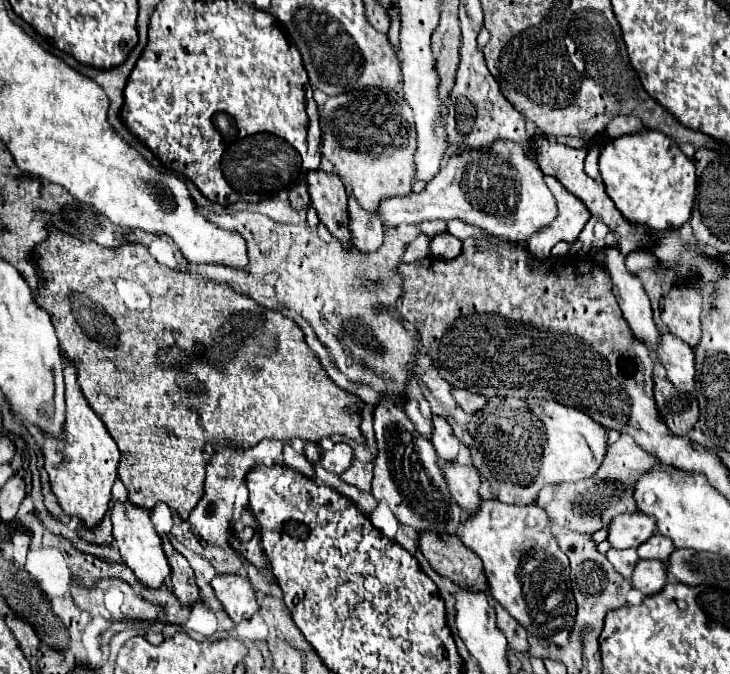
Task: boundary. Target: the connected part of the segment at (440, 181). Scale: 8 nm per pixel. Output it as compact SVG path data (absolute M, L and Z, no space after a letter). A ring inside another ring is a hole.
M496 141L482 151L448 155L440 173L424 191L406 197L386 197L382 205L378 205L376 215L386 227L460 219L502 241L528 241L558 215L556 199L542 177L540 167L526 155L524 147L512 141Z

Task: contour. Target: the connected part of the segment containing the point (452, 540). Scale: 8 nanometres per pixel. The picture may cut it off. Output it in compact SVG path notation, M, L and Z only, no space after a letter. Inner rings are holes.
M418 533L418 547L436 571L456 585L472 591L488 589L480 557L466 549L458 535L442 537L440 533Z

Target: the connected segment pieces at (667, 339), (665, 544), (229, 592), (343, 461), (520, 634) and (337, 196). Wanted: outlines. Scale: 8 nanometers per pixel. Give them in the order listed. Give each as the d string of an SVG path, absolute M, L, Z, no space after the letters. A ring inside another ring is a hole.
M664 331L658 357L666 367L668 379L674 383L674 387L682 393L694 393L694 351L682 339L672 337L668 331Z
M654 533L648 541L644 541L638 547L638 557L640 559L658 559L658 561L668 561L670 553L674 551L674 545L668 537L662 537L660 533Z
M216 575L212 579L212 589L224 611L234 623L250 619L258 611L256 591L246 577L240 575Z
M338 443L338 445L334 445L334 449L322 453L320 465L322 465L324 469L340 475L340 473L344 473L344 471L350 467L352 459L354 459L352 447L346 445L346 443Z
M494 605L496 609L496 623L498 629L504 633L504 637L508 639L508 645L514 651L528 651L528 641L526 641L526 631L522 629L522 625L518 625L518 621L514 621L514 617L510 617L506 613L506 609L502 609L502 605Z
M322 169L306 173L312 207L328 231L342 243L350 243L348 231L348 193L338 175Z

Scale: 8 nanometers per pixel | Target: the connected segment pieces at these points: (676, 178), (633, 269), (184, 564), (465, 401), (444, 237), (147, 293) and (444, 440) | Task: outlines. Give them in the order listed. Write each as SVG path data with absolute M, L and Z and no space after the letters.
M644 129L642 133L608 139L600 153L600 173L608 197L628 221L656 231L672 231L690 219L696 197L694 163L664 133Z
M642 251L631 252L628 257L626 257L626 269L630 273L638 273L645 269L652 269L656 266L656 258L652 255L645 254Z
M162 537L162 543L164 543L168 563L172 567L174 595L182 601L182 605L194 607L200 601L200 593L198 593L198 587L194 583L194 571L188 565L188 561L170 545L170 541L166 537Z
M452 389L452 397L458 403L458 407L462 411L466 411L466 413L476 413L478 409L482 409L488 403L486 397L470 393L470 391L464 391L464 389Z
M438 233L430 241L430 255L442 261L456 259L460 255L460 249L462 249L462 241L452 237L450 233Z
M52 225L48 227L46 241L42 241L34 249L34 261L36 261L36 271L40 275L36 303L52 315L52 323L56 327L60 347L64 351L64 357L78 371L78 385L80 385L88 405L102 419L108 433L112 435L118 449L122 451L118 477L126 485L128 497L136 507L152 509L156 503L166 503L170 509L180 513L182 519L186 519L202 497L204 467L210 461L210 455L216 453L222 445L228 445L228 447L234 445L234 447L246 449L246 447L256 445L262 439L284 439L286 441L286 439L294 439L294 437L318 443L322 437L330 437L334 433L350 437L360 443L364 441L364 437L358 429L362 401L350 393L344 393L326 377L324 369L318 363L318 357L308 349L302 329L292 319L286 319L282 313L270 311L270 309L258 305L256 301L252 301L250 297L236 293L228 283L200 281L188 273L182 273L178 269L170 269L170 267L158 263L148 253L148 249L138 243L124 243L116 249L106 249L106 247L100 247L98 243L78 241L72 235L66 235Z
M434 415L434 433L432 433L432 445L442 461L454 461L460 449L460 441L454 435L450 423L442 415Z

